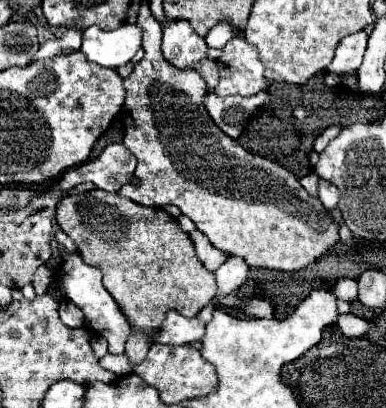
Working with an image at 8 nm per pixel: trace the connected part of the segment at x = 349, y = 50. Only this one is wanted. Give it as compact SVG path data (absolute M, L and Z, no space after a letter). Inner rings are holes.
M361 30L357 34L351 34L347 38L341 40L341 44L337 46L337 52L335 52L335 58L333 62L329 64L329 72L335 72L335 74L343 74L341 76L341 82L347 82L347 74L353 74L359 70L361 62L363 62L363 54L365 54L365 48L367 48L367 34Z

